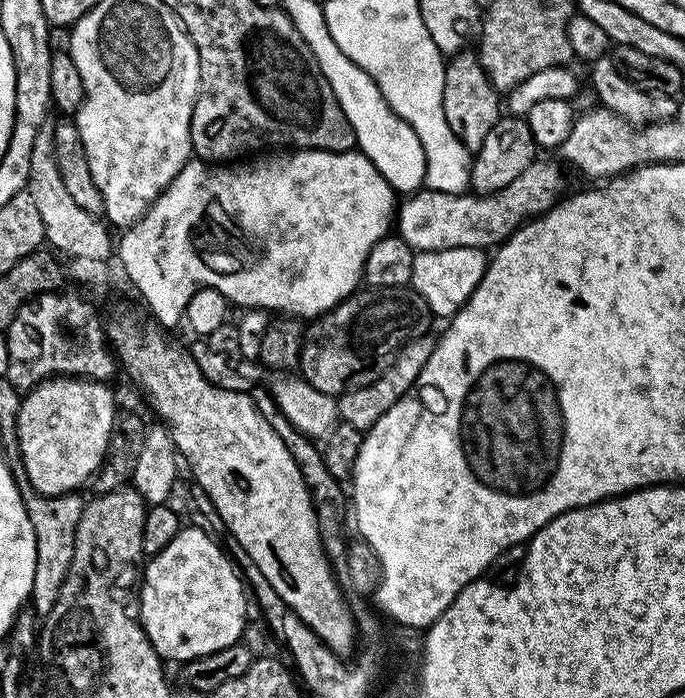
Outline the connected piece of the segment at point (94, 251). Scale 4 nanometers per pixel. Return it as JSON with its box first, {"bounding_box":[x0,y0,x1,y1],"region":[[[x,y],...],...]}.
{"bounding_box":[26,123,114,260],"region":[[[44,123],[42,130],[34,134],[34,150],[30,153],[30,174],[26,191],[34,194],[34,203],[38,205],[38,215],[42,217],[45,241],[57,248],[57,253],[65,252],[68,258],[100,259],[104,260],[113,255],[114,236],[110,231],[109,225],[103,219],[97,218],[93,213],[82,210],[74,198],[70,198],[70,193],[66,191],[66,185],[62,182],[62,174],[58,174],[58,162],[54,158],[54,127],[51,123]]]}

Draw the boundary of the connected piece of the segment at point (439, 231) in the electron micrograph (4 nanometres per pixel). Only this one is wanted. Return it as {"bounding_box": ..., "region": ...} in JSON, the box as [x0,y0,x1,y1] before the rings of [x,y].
{"bounding_box":[394,158,561,252],"region":[[[544,158],[526,166],[510,186],[492,196],[446,194],[417,190],[399,201],[394,217],[395,231],[416,252],[437,252],[451,248],[495,249],[529,218],[544,215],[561,199],[560,168]]]}

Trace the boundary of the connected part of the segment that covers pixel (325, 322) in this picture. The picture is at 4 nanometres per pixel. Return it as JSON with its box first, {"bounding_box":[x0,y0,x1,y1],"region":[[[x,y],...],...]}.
{"bounding_box":[299,286,434,398],"region":[[[410,286],[357,290],[304,328],[299,375],[314,386],[314,390],[338,398],[351,388],[361,388],[378,379],[400,348],[425,335],[432,323],[434,317],[430,306],[426,306]]]}

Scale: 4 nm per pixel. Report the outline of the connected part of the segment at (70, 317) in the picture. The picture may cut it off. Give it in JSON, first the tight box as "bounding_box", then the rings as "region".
{"bounding_box":[6,290,118,392],"region":[[[57,290],[41,292],[21,303],[14,322],[6,329],[10,370],[6,379],[17,391],[27,392],[41,380],[57,374],[108,382],[118,372],[118,361],[96,312],[80,296]]]}

